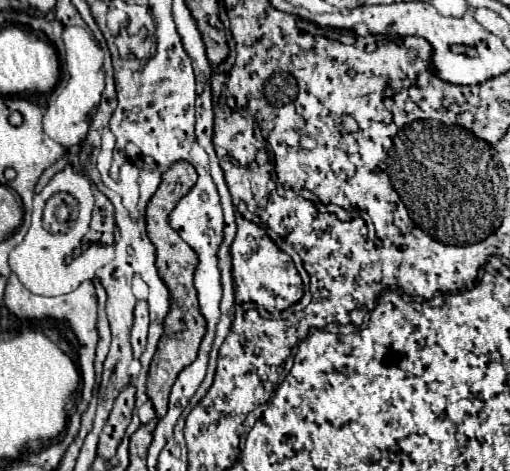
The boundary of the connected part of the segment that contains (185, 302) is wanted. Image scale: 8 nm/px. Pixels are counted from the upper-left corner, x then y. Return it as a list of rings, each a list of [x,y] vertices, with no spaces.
[[[176,161],[174,165],[168,167],[168,171],[162,173],[160,187],[156,189],[156,193],[152,195],[152,199],[146,205],[146,229],[148,229],[150,241],[156,247],[158,275],[170,291],[170,311],[164,319],[164,335],[158,341],[158,349],[154,353],[154,359],[152,359],[150,371],[148,371],[148,379],[146,379],[146,389],[148,389],[150,401],[154,403],[156,419],[162,419],[166,415],[170,389],[172,389],[178,373],[196,359],[202,335],[206,333],[206,321],[202,319],[202,315],[198,311],[196,289],[192,285],[194,267],[198,265],[198,257],[194,255],[190,245],[184,243],[180,239],[180,235],[168,225],[170,207],[174,207],[174,203],[178,203],[178,199],[182,195],[186,195],[186,191],[190,191],[190,187],[196,183],[196,177],[198,177],[196,169],[188,161]]]

